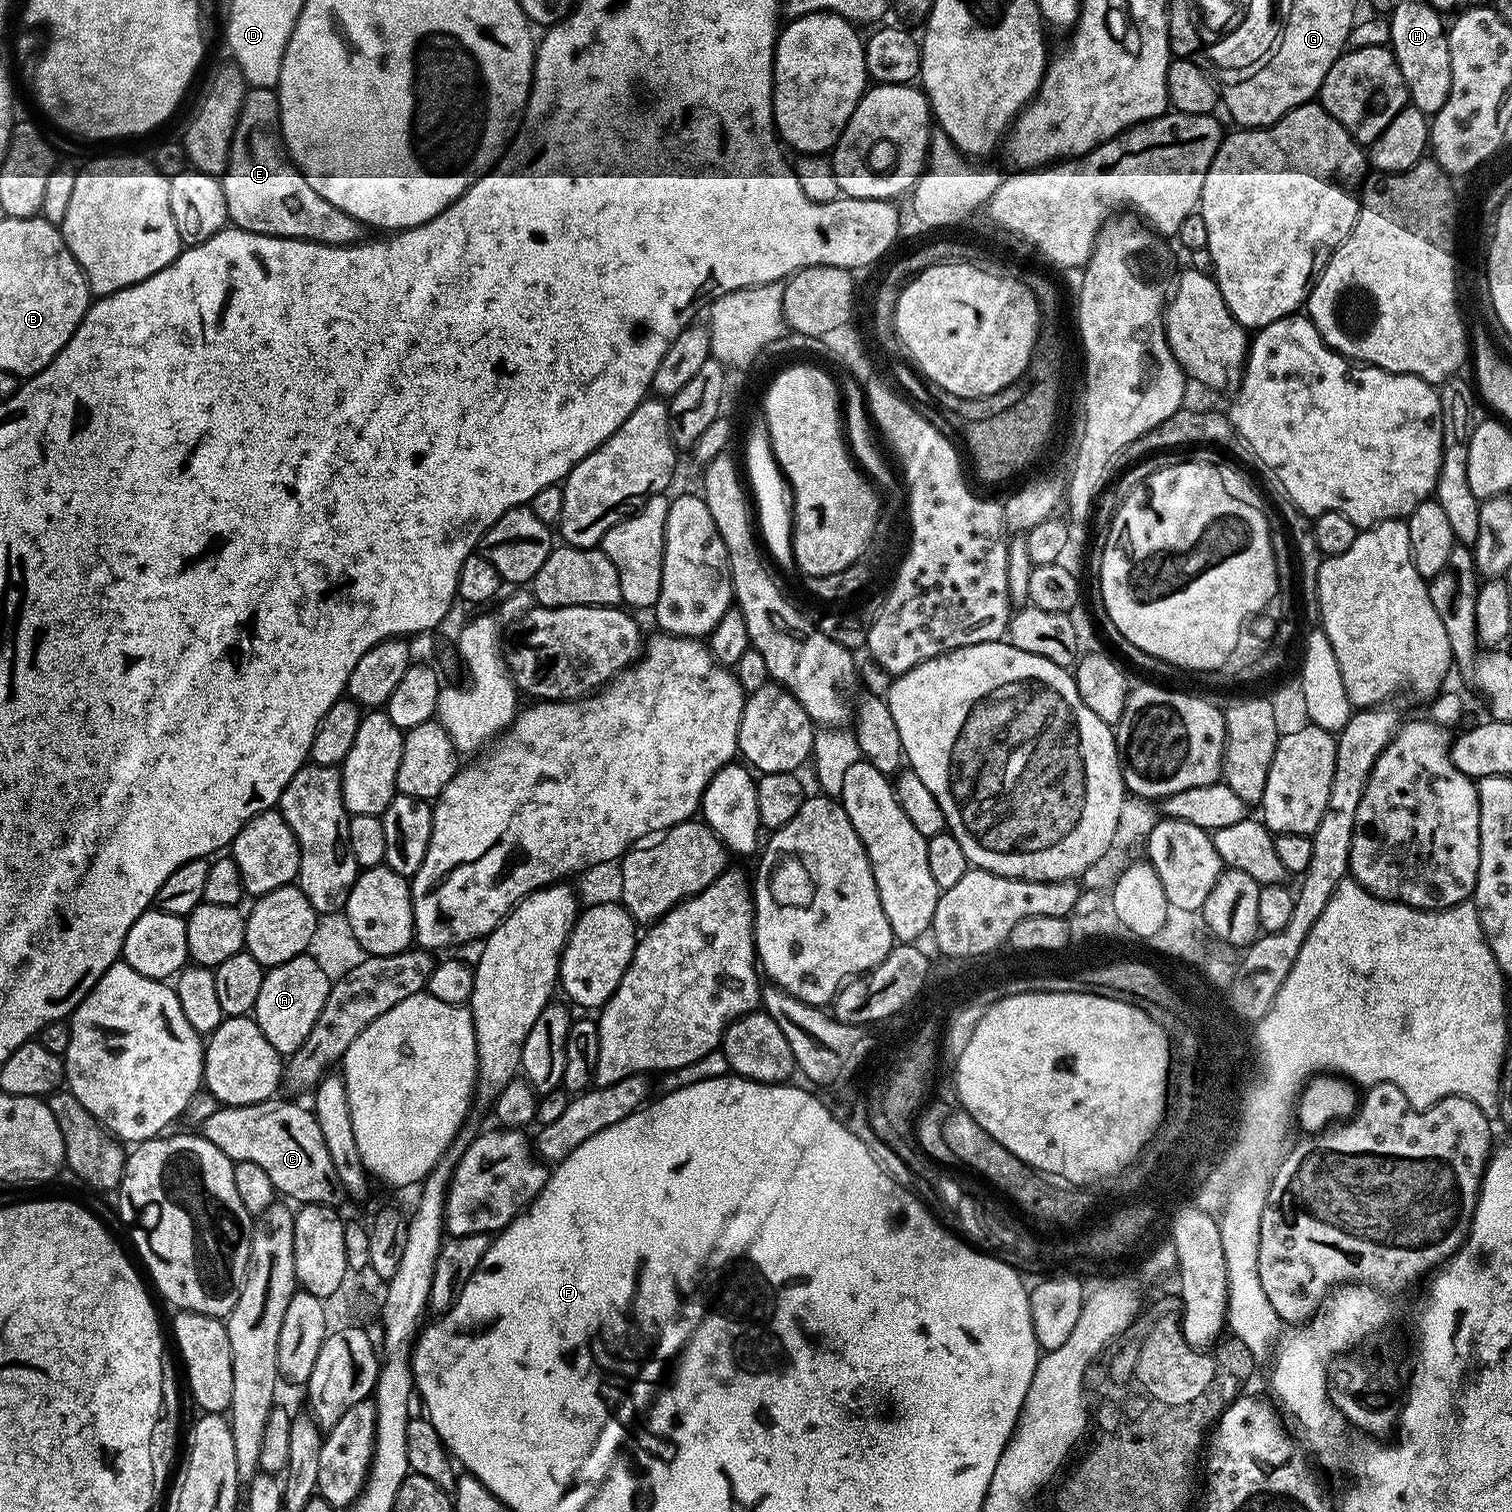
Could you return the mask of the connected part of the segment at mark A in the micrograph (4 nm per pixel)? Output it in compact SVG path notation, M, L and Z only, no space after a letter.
M307 954L290 958L265 971L262 990L254 1009L254 1019L262 1034L266 1034L266 1042L270 1042L270 1046L274 1046L281 1057L288 1058L306 1042L310 1030L314 1030L314 1024L326 1005L329 987L329 976Z

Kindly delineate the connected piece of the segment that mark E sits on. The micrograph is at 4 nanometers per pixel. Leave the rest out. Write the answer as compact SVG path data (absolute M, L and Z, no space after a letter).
M251 88L245 93L222 183L229 221L237 228L268 234L273 231L272 224L293 224L300 231L299 239L334 246L359 244L365 239L365 225L319 196L290 159L280 128L279 95L275 89Z

